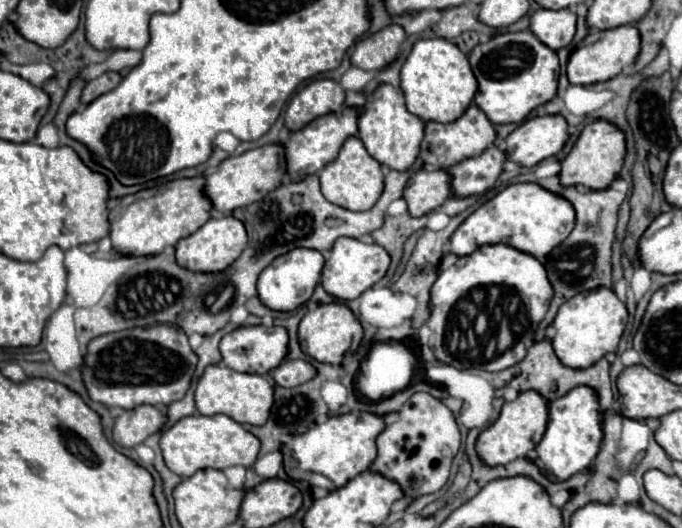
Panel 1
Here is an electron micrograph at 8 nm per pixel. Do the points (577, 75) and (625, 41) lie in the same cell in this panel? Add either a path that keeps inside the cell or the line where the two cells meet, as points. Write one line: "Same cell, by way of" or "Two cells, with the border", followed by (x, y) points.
Same cell, by way of (608, 63)

